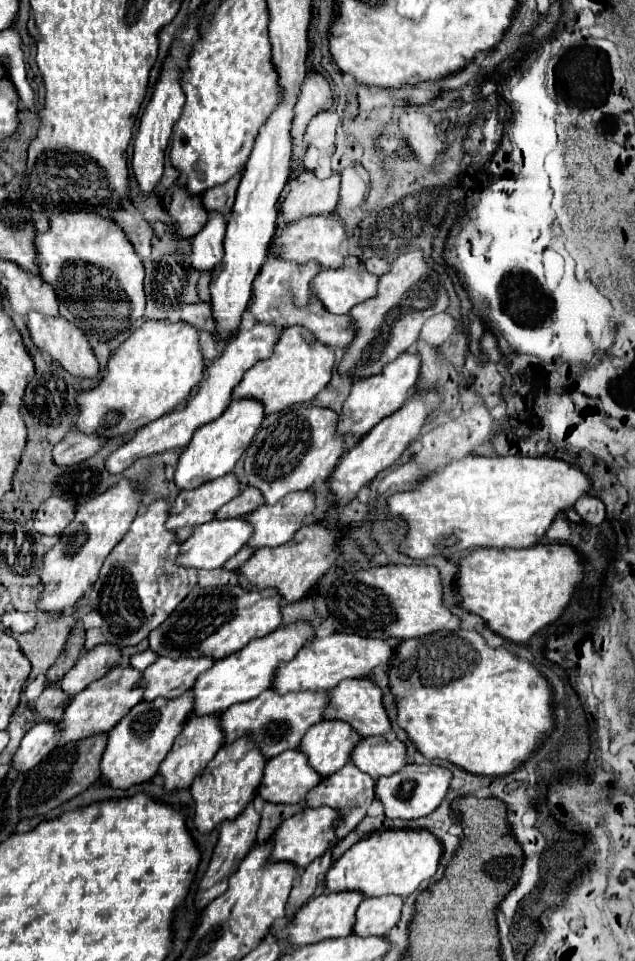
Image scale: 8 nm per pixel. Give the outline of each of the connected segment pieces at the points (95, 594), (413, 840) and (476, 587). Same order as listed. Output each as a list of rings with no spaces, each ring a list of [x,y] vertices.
[[[156,500],[146,514],[136,516],[126,536],[106,558],[96,584],[88,590],[90,606],[104,620],[102,634],[118,648],[140,644],[198,584],[194,568],[188,570],[176,564],[180,542],[176,542],[176,534],[164,526],[168,510],[170,502]]]
[[[384,830],[374,832],[352,848],[348,848],[340,860],[336,860],[324,878],[324,894],[328,892],[360,892],[370,898],[384,894],[408,896],[420,882],[434,876],[438,860],[442,856],[440,842],[426,830]]]
[[[552,542],[534,544],[530,548],[476,548],[458,562],[456,574],[460,606],[472,614],[478,614],[494,634],[516,644],[526,644],[532,634],[554,622],[568,606],[568,600],[580,582],[582,582],[580,556],[570,546]]]

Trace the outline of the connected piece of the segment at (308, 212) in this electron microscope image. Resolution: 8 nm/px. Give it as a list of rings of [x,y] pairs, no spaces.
[[[304,172],[288,182],[284,200],[280,202],[280,214],[284,224],[292,224],[302,216],[326,216],[332,214],[338,204],[340,174],[330,178],[316,178],[312,172]]]

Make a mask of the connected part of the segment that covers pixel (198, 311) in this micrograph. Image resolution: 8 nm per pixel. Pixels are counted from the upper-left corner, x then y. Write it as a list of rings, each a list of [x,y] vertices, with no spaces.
[[[202,302],[202,304],[190,304],[190,306],[182,306],[180,310],[180,320],[186,324],[192,324],[196,330],[206,330],[206,332],[214,332],[214,318],[212,318],[212,308],[210,304]]]

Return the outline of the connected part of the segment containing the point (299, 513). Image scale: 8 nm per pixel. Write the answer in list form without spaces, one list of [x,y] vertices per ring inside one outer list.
[[[294,492],[282,498],[276,506],[260,506],[246,516],[246,520],[254,526],[254,534],[250,536],[248,548],[264,548],[264,546],[280,546],[288,542],[304,524],[304,520],[314,510],[314,494]]]

